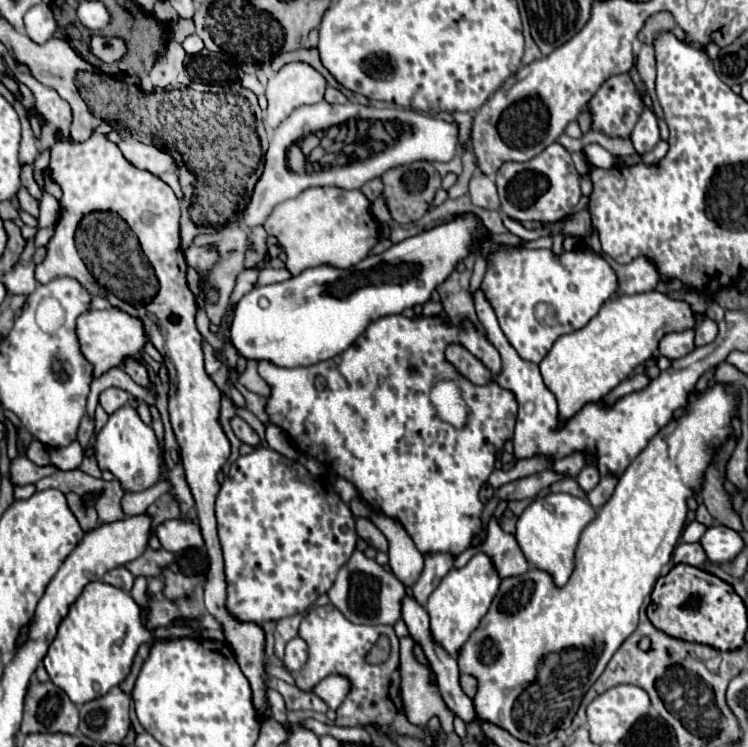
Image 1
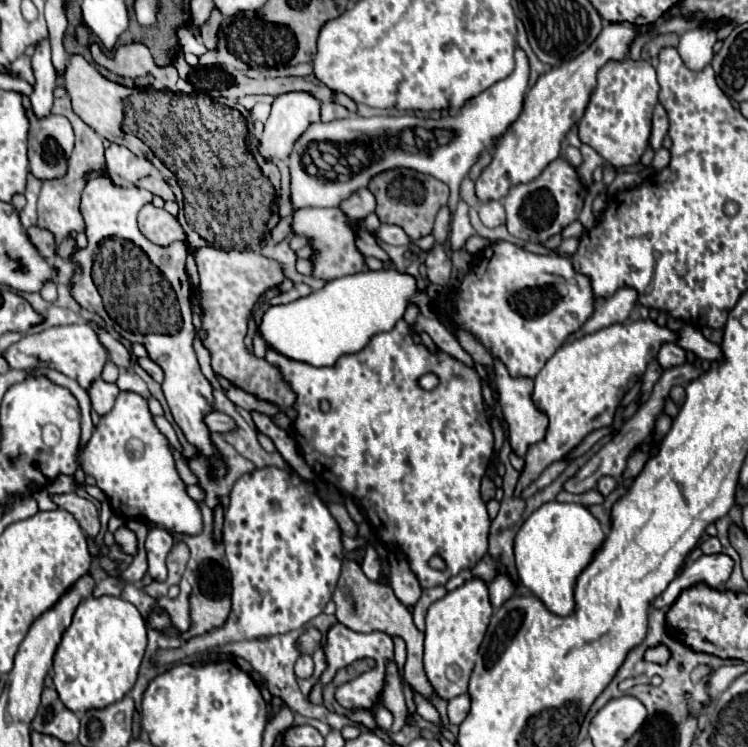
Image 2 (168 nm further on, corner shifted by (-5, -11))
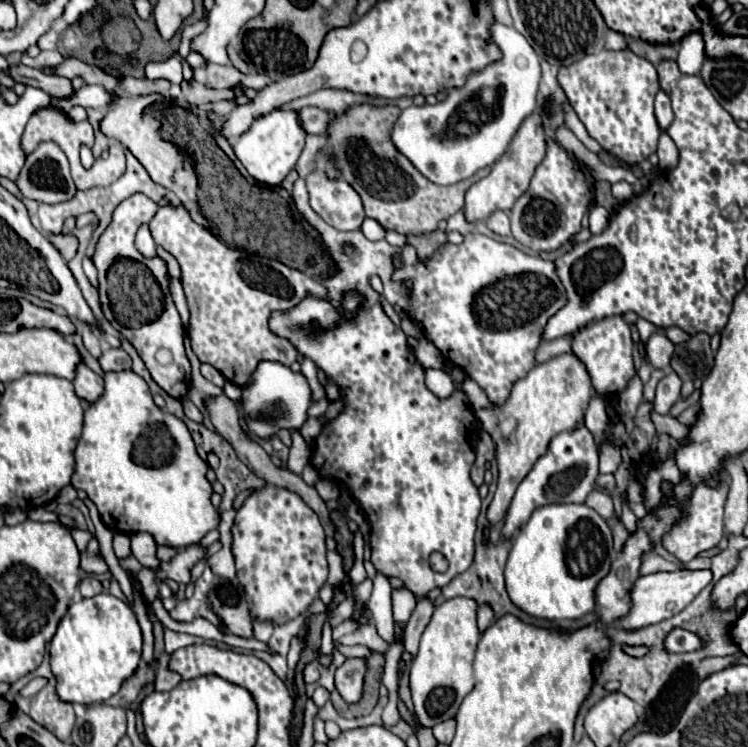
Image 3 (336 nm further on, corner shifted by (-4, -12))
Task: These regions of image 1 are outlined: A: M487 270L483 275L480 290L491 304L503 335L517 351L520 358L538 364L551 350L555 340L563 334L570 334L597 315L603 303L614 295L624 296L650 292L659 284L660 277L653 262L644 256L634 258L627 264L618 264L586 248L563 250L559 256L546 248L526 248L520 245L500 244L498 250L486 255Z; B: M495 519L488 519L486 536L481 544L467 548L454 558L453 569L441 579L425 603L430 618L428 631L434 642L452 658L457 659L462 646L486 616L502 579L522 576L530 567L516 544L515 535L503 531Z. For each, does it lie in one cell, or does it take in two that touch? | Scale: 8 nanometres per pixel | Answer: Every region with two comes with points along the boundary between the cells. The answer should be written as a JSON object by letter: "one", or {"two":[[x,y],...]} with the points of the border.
{"A":{"two":[[609,260],[609,265],[615,274],[615,294]]},"B":{"two":[[453,569],[462,566],[475,553],[480,551],[490,559],[497,575],[501,579]]}}

